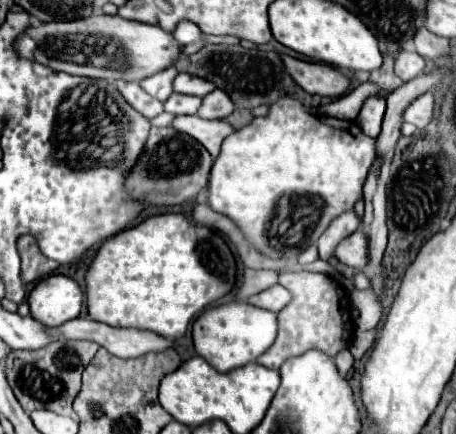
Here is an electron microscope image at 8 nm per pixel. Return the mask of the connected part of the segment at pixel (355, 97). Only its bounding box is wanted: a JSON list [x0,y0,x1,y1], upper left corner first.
[319,81,379,119]

